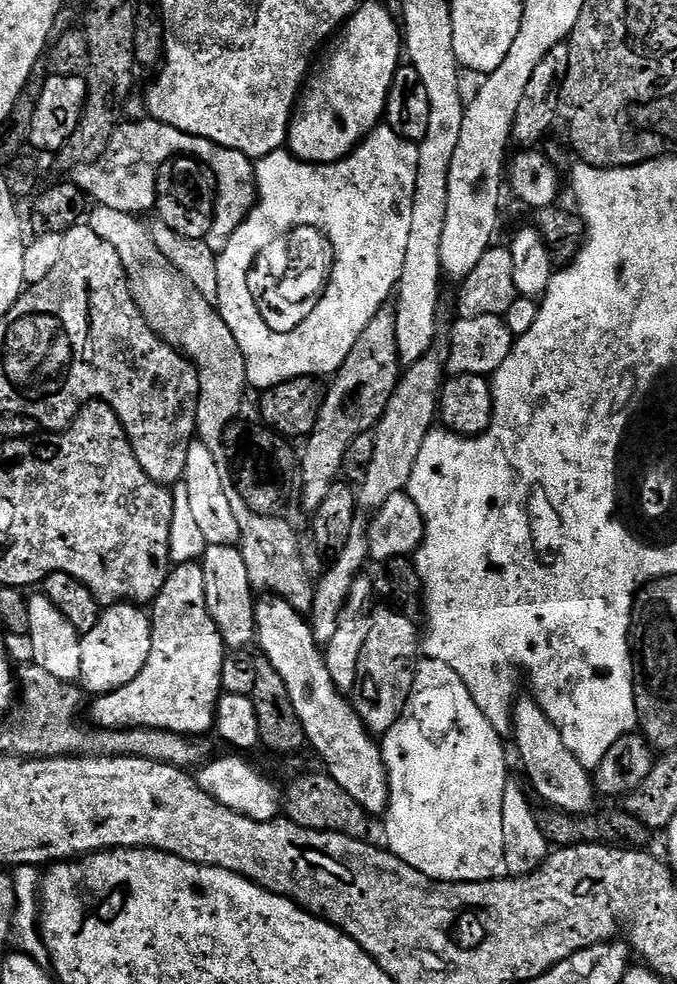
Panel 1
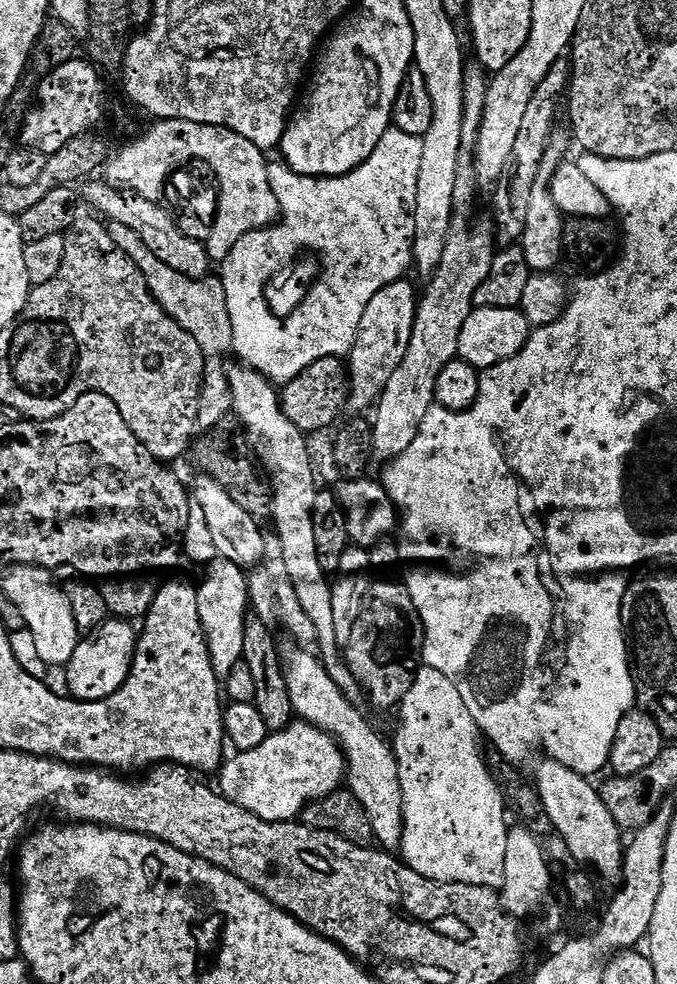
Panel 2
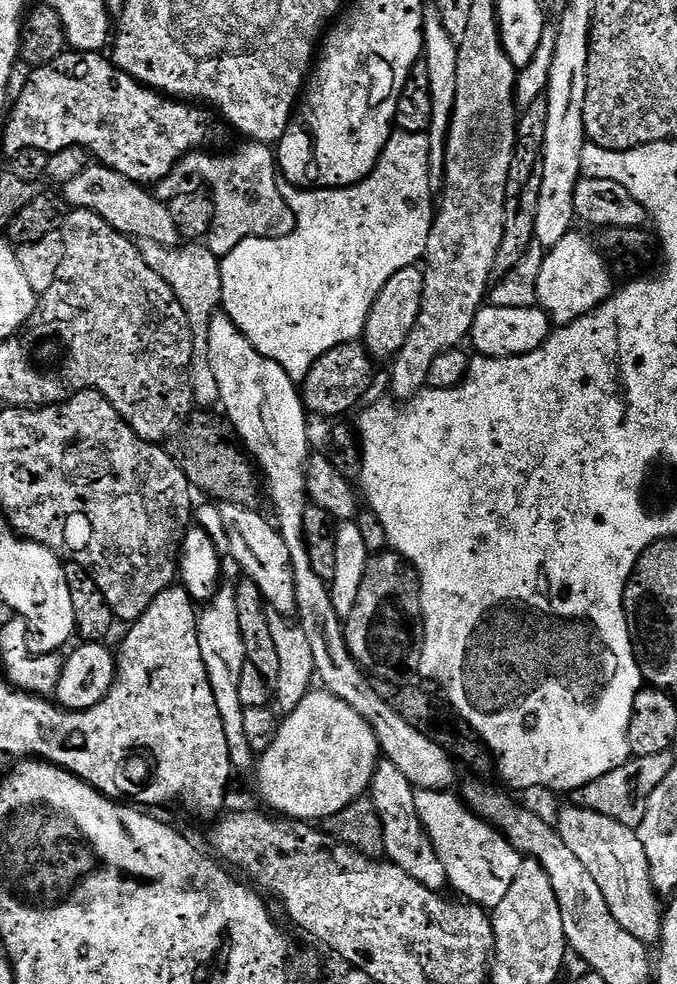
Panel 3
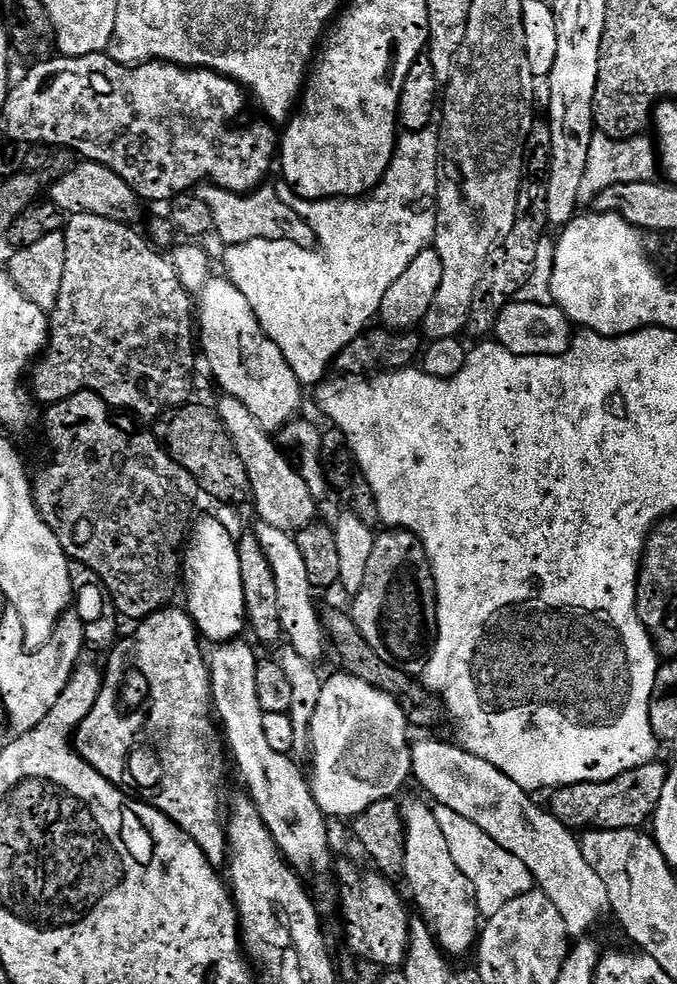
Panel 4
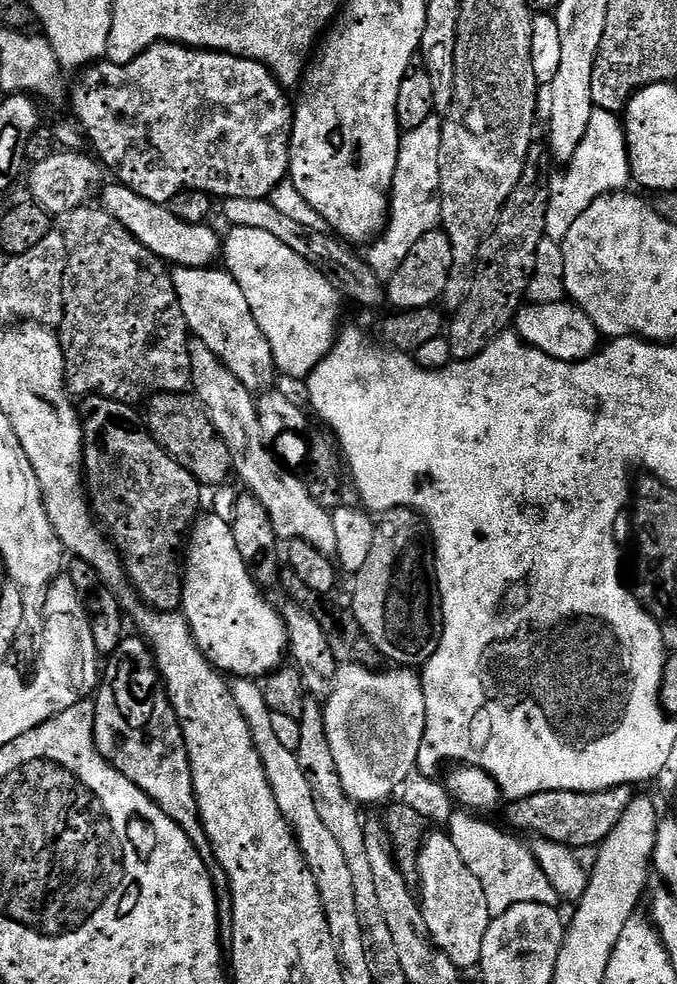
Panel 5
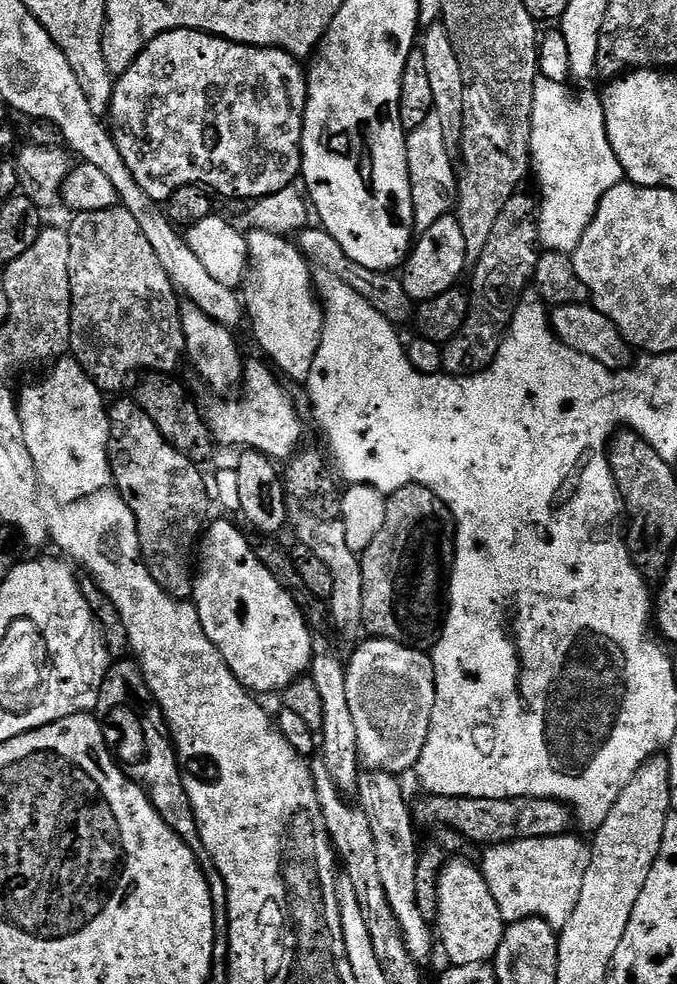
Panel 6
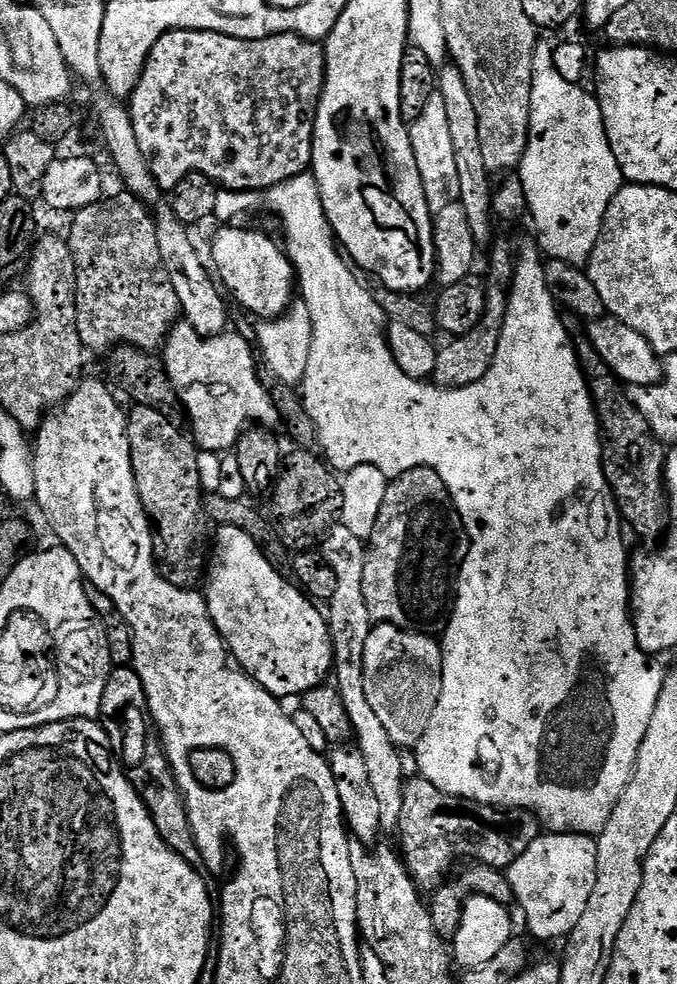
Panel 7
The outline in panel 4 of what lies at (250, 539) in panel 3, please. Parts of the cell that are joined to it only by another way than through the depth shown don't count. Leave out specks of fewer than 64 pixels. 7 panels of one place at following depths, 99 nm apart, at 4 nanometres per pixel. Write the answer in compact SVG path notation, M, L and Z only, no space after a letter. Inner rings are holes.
M257 523L255 527L254 535L270 562L270 570L274 572L274 583L278 586L278 610L283 639L287 647L292 648L299 657L310 664L319 665L319 660L324 656L324 644L326 648L326 632L321 609L319 607L316 609L316 600L312 597L314 589L306 575L306 565L302 563L302 554L298 551L296 537L293 533L283 532L269 524Z

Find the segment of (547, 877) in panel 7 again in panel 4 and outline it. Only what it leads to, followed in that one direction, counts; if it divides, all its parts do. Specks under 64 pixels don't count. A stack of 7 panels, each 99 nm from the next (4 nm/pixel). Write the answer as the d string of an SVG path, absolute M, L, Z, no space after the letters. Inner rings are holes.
M437 807L435 813L438 827L446 838L446 846L450 846L450 858L454 858L458 870L466 874L473 892L476 893L476 911L481 917L498 914L498 910L502 910L506 902L533 891L534 881L530 870L514 854L507 853L493 838L454 810Z

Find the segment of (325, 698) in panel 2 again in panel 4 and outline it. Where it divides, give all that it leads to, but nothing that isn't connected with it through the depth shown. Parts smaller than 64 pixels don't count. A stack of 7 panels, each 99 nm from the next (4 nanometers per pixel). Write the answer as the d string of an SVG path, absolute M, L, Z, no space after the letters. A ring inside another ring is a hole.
M408 800L403 801L400 814L405 844L403 879L408 880L408 888L420 907L419 915L449 957L455 958L468 951L471 953L478 940L476 893L466 874L462 874L454 858L450 858L450 846L446 846L435 811L431 807L428 809L420 800Z

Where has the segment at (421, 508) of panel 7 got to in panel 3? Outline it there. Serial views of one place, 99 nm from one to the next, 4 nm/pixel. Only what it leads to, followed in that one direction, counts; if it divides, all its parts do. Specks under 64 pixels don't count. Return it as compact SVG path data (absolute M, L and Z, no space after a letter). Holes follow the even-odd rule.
M391 550L373 555L368 561L366 574L362 578L362 590L358 590L358 602L354 602L354 610L346 617L343 627L349 653L364 670L370 670L371 675L380 680L407 681L411 677L408 675L411 672L415 673L420 667L422 646L424 645L420 575L416 573L416 569L404 557Z

